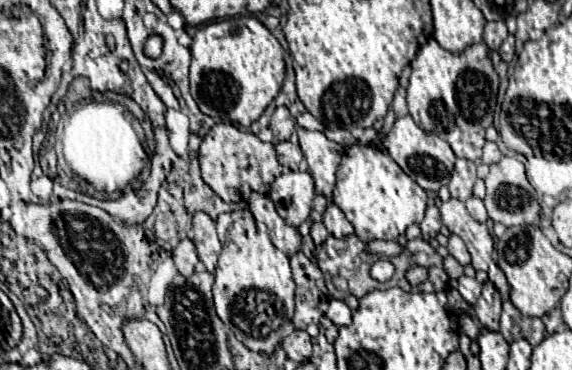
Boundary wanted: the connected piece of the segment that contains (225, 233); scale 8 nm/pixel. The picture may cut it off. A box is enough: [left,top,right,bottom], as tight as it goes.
[215,210,295,354]

